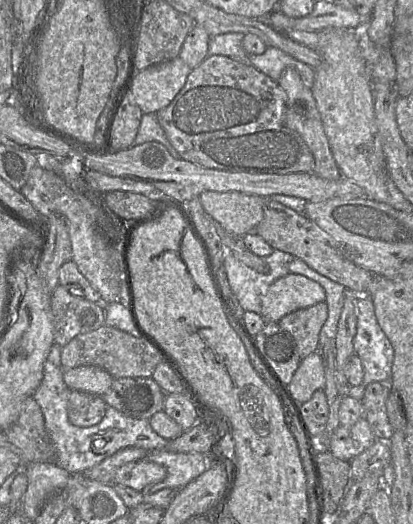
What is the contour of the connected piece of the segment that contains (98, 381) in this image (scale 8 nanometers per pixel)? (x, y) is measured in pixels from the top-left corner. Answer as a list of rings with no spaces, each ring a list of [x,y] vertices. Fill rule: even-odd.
[[[82,365],[64,369],[63,380],[70,390],[102,396],[113,382],[113,377],[96,365]]]

